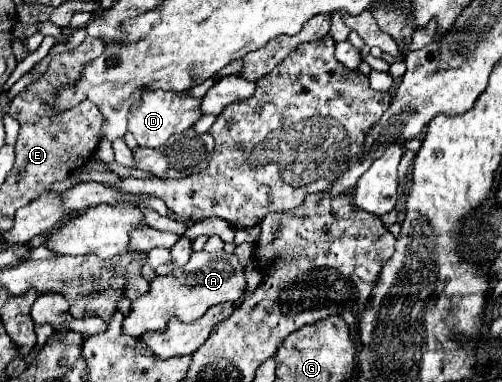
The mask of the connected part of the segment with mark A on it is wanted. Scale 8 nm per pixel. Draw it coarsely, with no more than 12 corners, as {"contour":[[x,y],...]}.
{"contour":[[224,251],[192,253],[130,303],[124,335],[164,331],[238,301],[244,267]]}

